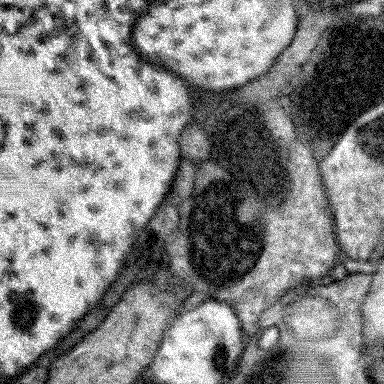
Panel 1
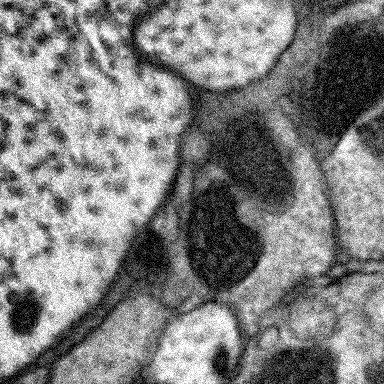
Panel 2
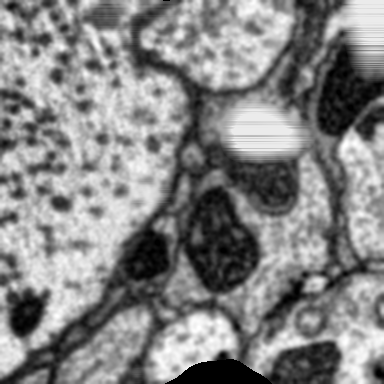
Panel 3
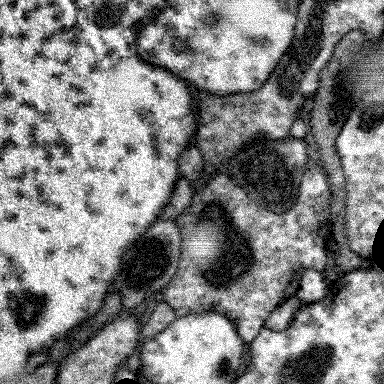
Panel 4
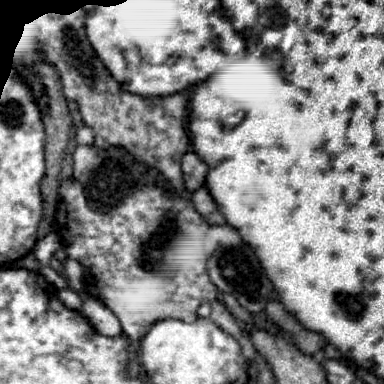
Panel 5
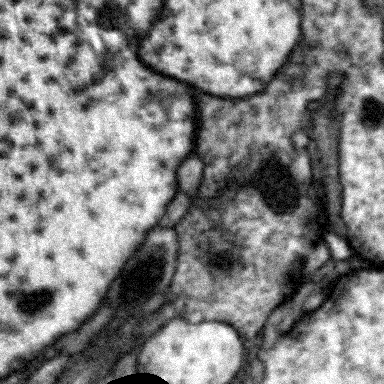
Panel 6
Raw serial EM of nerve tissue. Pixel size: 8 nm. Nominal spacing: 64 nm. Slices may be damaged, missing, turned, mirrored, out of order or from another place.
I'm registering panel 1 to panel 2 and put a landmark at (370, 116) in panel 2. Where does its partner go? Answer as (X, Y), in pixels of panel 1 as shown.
(370, 116)

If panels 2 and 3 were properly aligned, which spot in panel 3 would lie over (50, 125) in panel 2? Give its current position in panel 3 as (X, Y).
(50, 125)

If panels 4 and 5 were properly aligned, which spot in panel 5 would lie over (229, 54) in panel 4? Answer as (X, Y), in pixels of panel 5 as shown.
(154, 54)

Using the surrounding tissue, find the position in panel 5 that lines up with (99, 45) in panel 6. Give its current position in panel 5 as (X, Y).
(284, 45)

